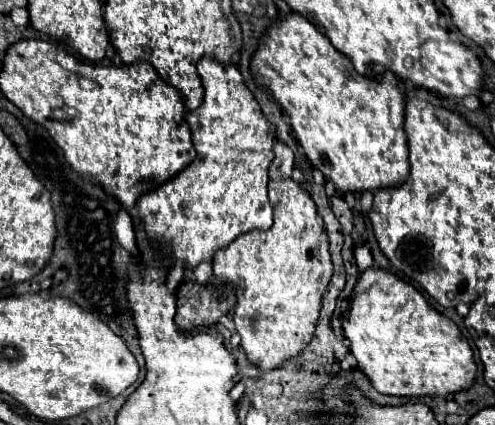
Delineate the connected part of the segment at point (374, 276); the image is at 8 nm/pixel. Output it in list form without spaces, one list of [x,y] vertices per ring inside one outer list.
[[[367,268],[359,274],[349,310],[343,320],[343,332],[345,338],[351,342],[349,350],[357,358],[359,368],[365,372],[365,376],[381,394],[447,396],[451,392],[465,390],[473,384],[477,366],[473,362],[473,352],[467,338],[453,324],[453,320],[437,312],[417,288],[413,288],[411,284],[407,284],[403,278],[399,278],[389,270]]]

